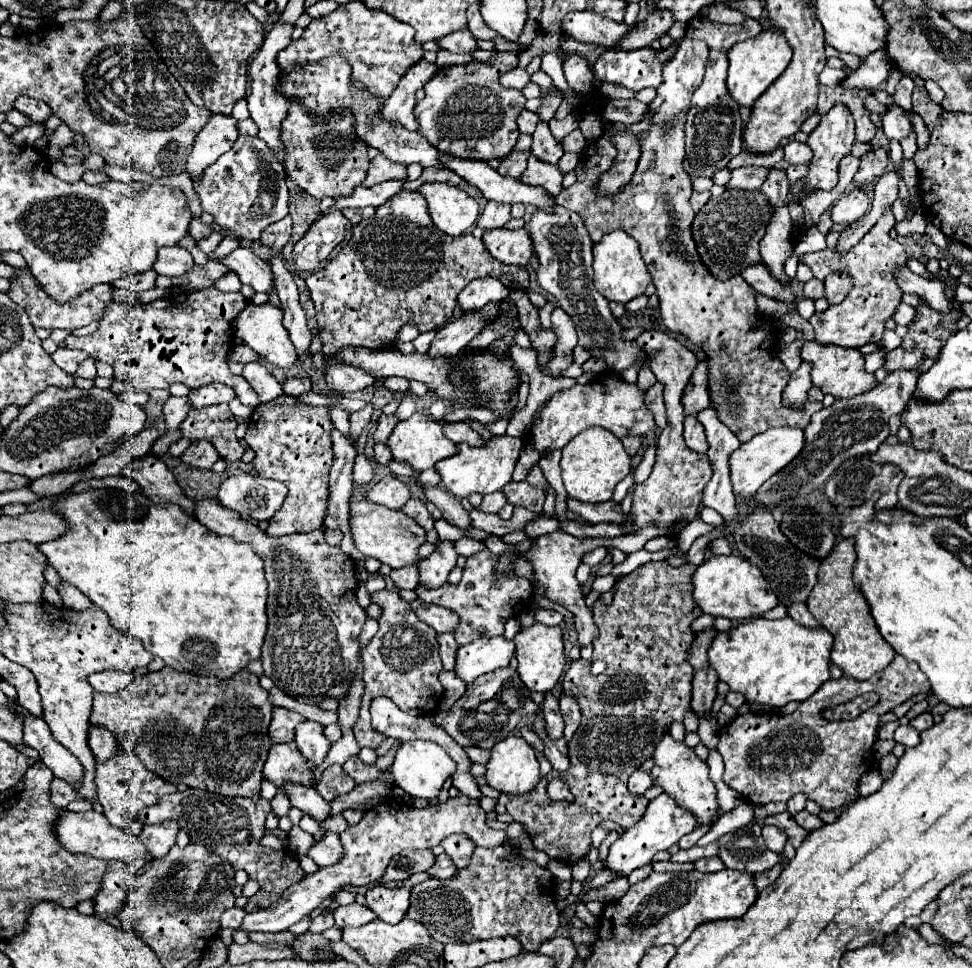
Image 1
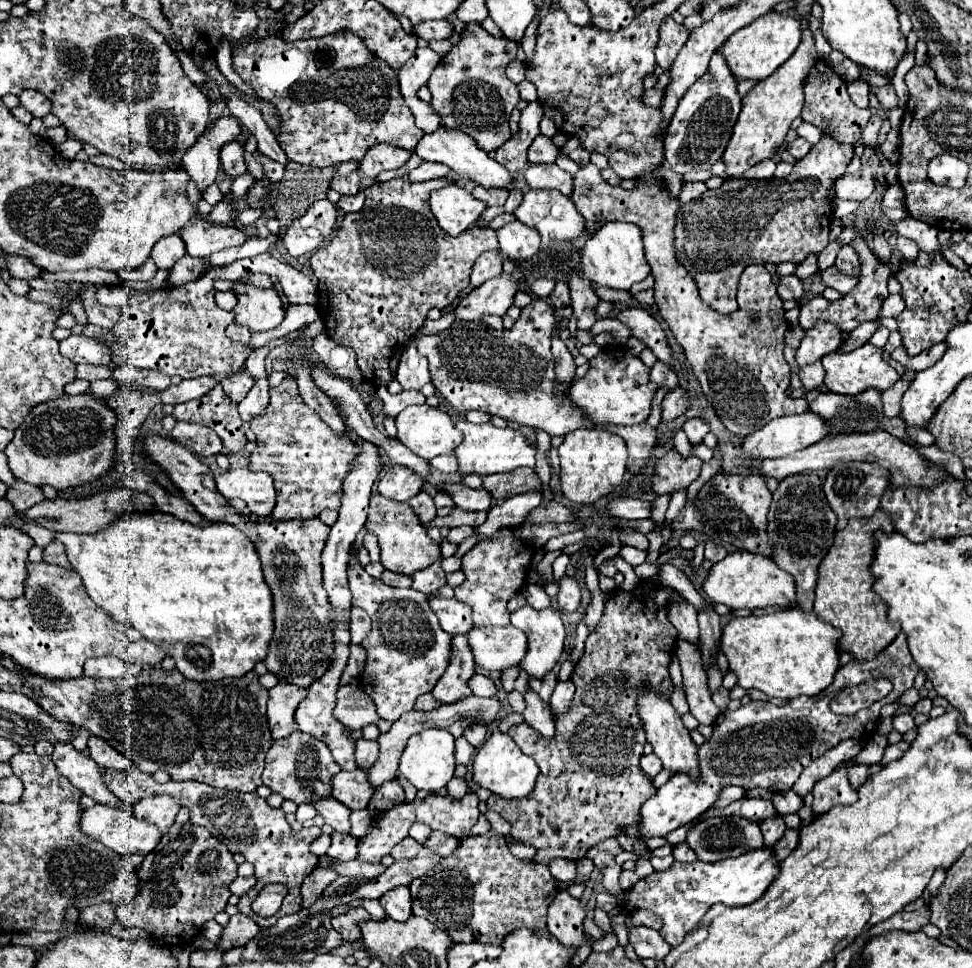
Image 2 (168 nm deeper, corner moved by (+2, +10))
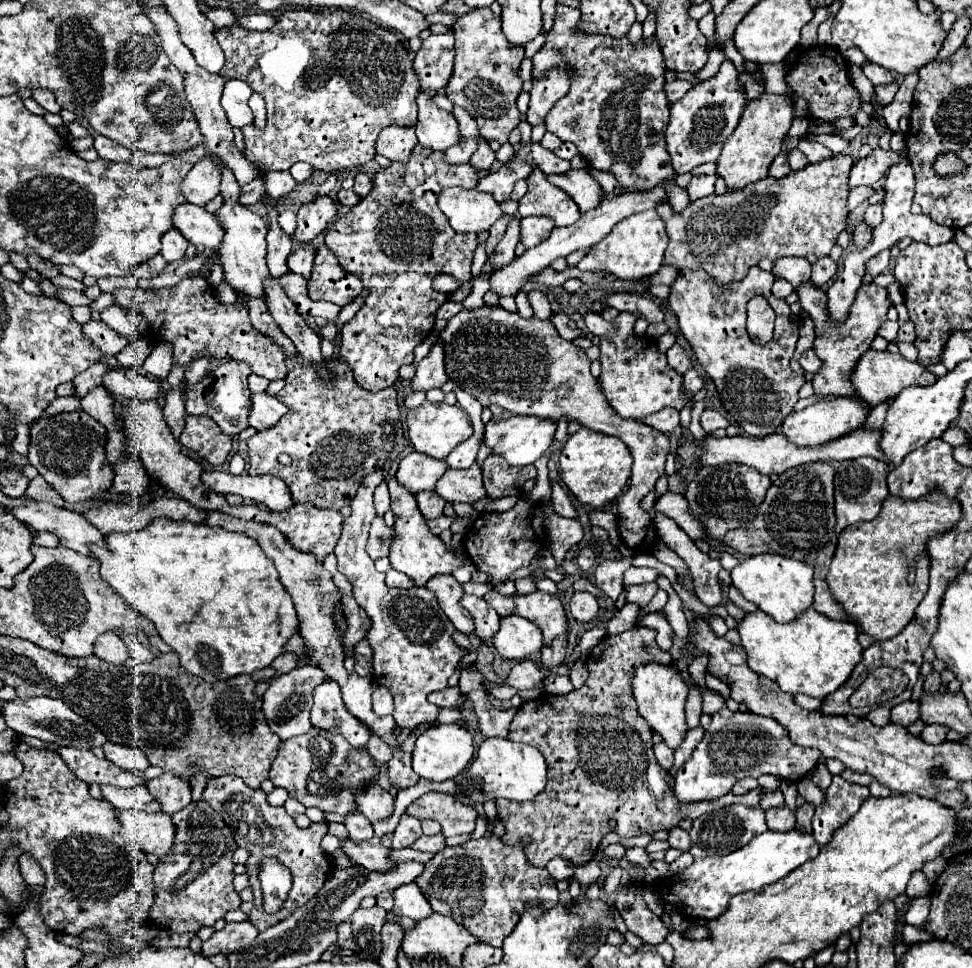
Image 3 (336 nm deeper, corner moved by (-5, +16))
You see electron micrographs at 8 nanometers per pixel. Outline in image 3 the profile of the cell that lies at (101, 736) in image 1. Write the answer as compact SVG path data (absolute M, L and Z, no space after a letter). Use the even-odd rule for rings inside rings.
M106 742L104 754L110 762L114 762L116 766L120 766L124 770L130 770L130 772L142 772L150 766L150 762L146 762L148 760L146 754L140 748L130 748L130 746Z

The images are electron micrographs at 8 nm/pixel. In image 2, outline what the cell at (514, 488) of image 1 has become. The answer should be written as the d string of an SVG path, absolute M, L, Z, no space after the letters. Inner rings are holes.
M517 468L507 474L491 474L491 476L483 478L483 488L489 490L495 500L499 500L499 498L505 500L505 498L525 494L531 490L543 492L543 484L541 484L539 476L535 474L535 470L531 470L531 468Z

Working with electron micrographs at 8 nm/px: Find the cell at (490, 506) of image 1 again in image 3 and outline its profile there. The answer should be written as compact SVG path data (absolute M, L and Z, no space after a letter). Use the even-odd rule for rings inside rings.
M472 464L468 470L448 470L436 484L436 494L446 502L476 502L486 496L482 470Z

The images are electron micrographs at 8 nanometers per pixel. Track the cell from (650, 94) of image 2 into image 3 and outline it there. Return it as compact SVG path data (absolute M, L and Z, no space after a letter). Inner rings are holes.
M674 80L674 82L666 84L666 98L668 98L668 102L680 100L690 88L692 88L692 84L686 82L686 80Z

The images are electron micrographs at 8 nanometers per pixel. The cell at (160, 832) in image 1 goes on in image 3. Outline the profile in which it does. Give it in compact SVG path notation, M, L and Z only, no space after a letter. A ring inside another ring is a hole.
M164 772L158 778L150 780L150 784L146 784L150 794L162 804L162 810L166 814L174 814L178 810L182 810L186 804L190 804L190 784L172 774L172 772Z

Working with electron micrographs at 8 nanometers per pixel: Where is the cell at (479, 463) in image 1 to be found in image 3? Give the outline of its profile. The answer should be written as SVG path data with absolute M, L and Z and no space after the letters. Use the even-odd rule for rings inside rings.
M510 416L508 420L500 422L488 422L486 424L486 434L484 440L492 448L494 454L500 454L508 460L508 464L514 466L526 466L534 464L552 444L556 432L556 422L554 420L542 420L538 416Z

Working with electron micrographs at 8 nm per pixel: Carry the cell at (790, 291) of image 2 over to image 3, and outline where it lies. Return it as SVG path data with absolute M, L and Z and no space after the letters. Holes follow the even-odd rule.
M810 282L800 284L796 288L798 296L800 296L800 304L802 308L810 314L810 318L814 320L814 330L816 330L816 340L814 340L814 350L818 354L818 358L822 360L822 368L814 374L814 394L824 398L824 396L854 396L856 388L850 382L850 376L858 364L858 360L862 358L862 354L870 348L880 324L886 320L886 312L892 306L888 290L880 288L876 284L864 284L854 298L854 304L850 306L848 318L842 324L832 324L830 320L830 312L828 312L828 296L826 292L822 292L820 288L814 288Z

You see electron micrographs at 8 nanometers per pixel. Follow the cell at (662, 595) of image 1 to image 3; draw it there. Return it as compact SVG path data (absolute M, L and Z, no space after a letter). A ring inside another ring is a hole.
M630 628L624 634L608 636L608 640L602 640L598 646L592 648L586 662L590 674L582 688L572 690L566 696L542 694L540 698L524 702L518 708L510 724L508 738L540 750L548 764L548 784L534 800L498 800L496 808L500 820L506 826L506 834L502 836L504 844L516 846L522 836L532 838L532 842L524 848L528 864L544 868L552 858L558 856L572 862L574 866L582 866L594 858L598 842L608 832L616 832L622 838L652 834L656 830L668 830L678 826L682 818L694 820L714 808L722 808L728 804L740 802L746 806L758 806L758 800L734 800L732 794L718 800L704 800L692 804L678 802L678 798L674 796L674 776L656 764L656 758L652 754L652 728L644 718L640 718L632 698L632 676L638 664L670 664L670 654L658 648L658 644L654 642L654 634L656 632L652 628ZM618 704L622 704L624 708L618 708ZM612 820L616 820L616 826L610 826Z

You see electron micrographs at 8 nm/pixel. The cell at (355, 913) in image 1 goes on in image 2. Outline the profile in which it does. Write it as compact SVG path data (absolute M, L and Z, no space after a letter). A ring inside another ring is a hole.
M361 906L357 908L349 908L345 914L339 914L331 920L333 928L343 936L345 942L355 942L359 940L359 928L357 928L357 922L359 920L369 920L369 912Z

